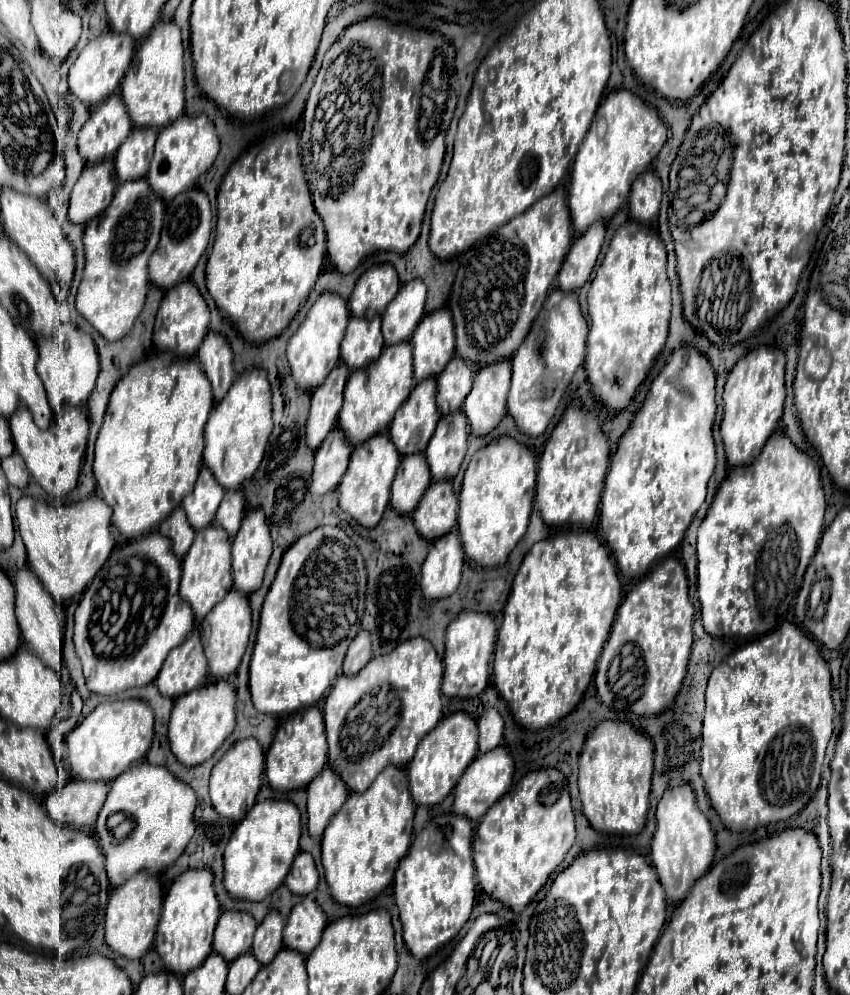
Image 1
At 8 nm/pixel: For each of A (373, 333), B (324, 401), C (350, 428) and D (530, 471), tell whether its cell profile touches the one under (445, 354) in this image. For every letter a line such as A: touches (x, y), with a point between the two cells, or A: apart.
A: apart
B: apart
C: touches (412, 361)
D: apart

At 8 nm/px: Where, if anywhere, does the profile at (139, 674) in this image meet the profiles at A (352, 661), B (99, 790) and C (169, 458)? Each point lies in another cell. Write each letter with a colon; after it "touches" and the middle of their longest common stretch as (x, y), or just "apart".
A: apart
B: apart
C: touches (142, 535)

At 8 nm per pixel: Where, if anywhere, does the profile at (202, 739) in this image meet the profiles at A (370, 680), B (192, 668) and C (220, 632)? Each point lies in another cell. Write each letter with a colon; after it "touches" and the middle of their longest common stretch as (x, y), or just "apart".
A: apart
B: touches (192, 690)
C: touches (221, 679)

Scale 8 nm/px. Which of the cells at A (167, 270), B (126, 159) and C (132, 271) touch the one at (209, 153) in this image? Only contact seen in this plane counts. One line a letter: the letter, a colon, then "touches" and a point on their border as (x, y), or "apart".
A: touches (180, 192)
B: touches (151, 153)
C: touches (154, 191)

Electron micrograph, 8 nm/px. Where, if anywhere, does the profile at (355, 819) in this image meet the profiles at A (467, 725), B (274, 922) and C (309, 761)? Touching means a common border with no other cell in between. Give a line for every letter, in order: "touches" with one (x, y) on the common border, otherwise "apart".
A: touches (408, 787)
B: apart
C: apart

